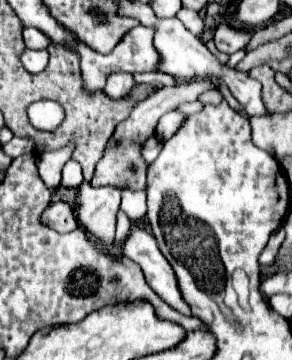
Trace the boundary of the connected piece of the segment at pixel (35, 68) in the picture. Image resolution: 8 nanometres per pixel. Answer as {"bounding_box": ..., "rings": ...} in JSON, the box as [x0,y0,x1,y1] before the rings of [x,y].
{"bounding_box":[20,49,48,73],"rings":[[[26,49],[20,59],[22,59],[24,69],[26,69],[28,73],[40,73],[40,71],[44,71],[44,67],[48,65],[48,51],[46,51],[46,49],[42,49],[42,51]]]}

